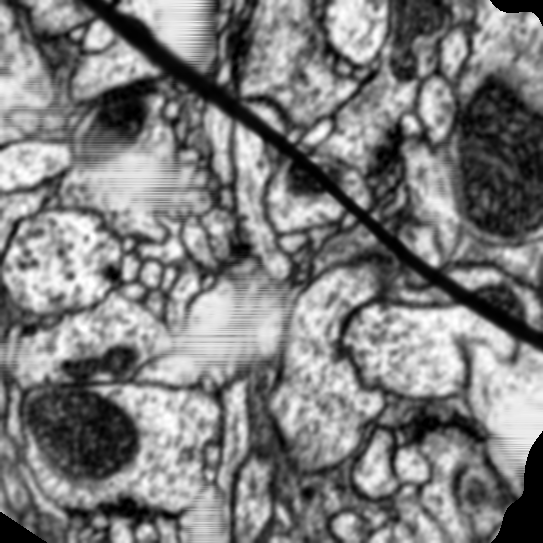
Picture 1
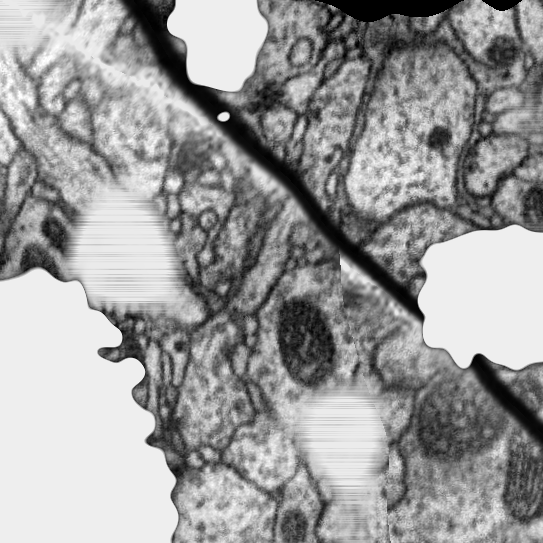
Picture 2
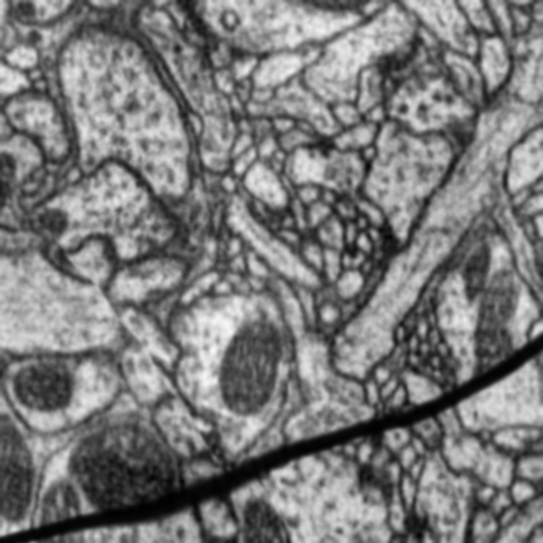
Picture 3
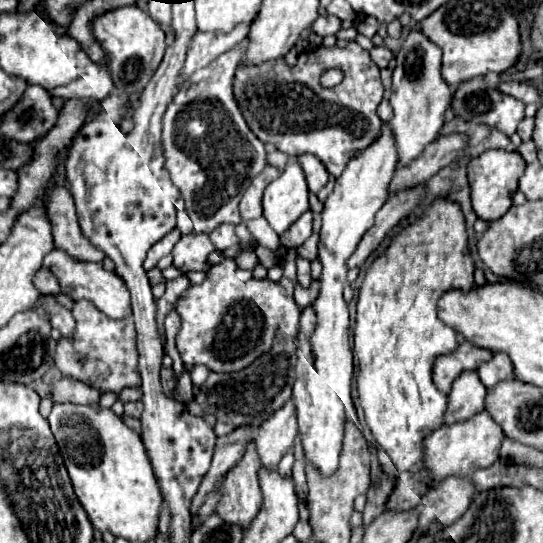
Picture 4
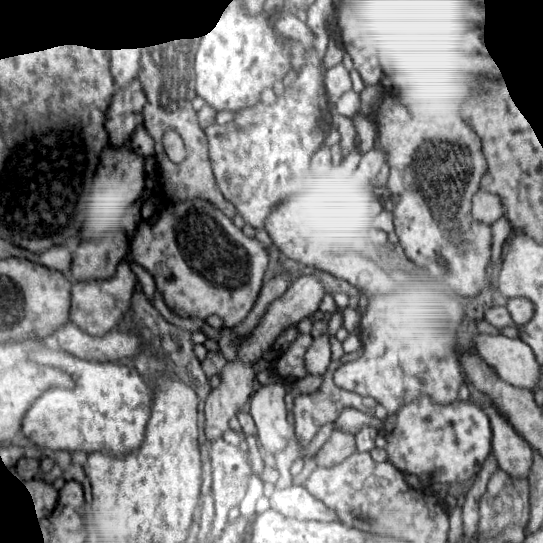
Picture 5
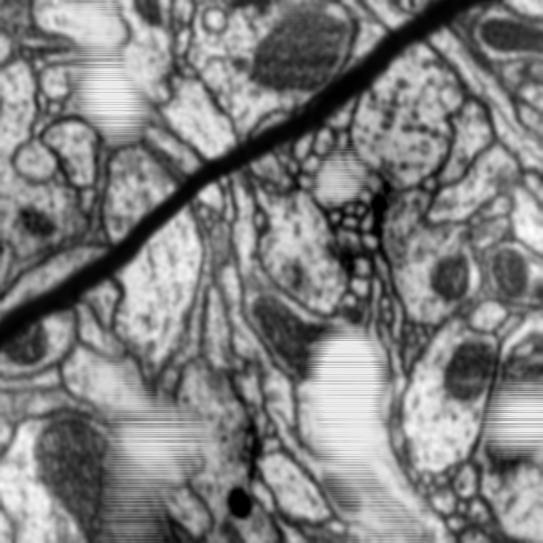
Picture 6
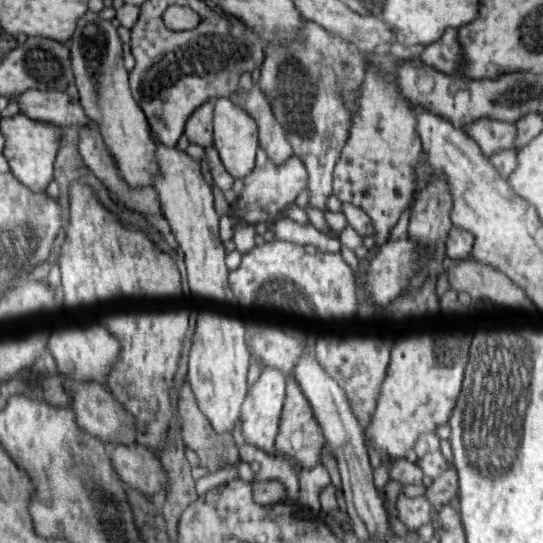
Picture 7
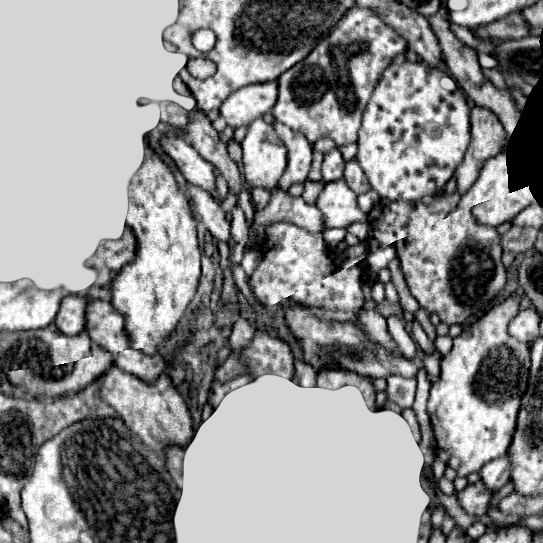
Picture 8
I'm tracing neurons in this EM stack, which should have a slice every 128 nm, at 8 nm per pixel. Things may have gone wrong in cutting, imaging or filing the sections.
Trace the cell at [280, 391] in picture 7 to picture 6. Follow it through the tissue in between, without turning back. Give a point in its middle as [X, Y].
[299, 500]

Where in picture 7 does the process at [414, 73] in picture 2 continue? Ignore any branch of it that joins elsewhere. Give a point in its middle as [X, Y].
[113, 281]

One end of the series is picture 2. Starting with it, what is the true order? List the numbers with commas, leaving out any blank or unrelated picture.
2, 3, 5, 1, 8, 6, 4, 7

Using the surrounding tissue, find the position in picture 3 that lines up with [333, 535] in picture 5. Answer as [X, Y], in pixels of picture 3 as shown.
[297, 41]

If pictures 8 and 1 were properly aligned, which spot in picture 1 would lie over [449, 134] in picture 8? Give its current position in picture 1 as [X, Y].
[37, 234]

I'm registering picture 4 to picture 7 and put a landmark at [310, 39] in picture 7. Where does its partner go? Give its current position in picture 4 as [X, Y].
[201, 113]

